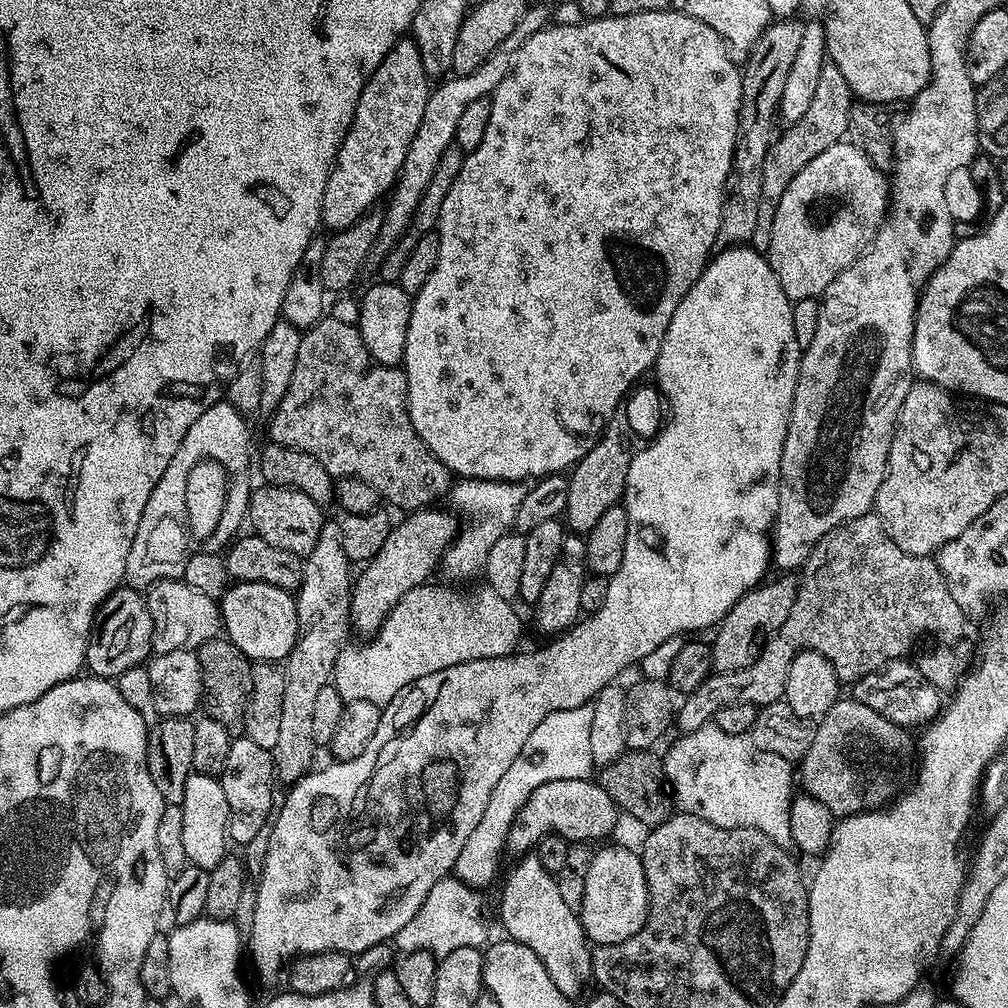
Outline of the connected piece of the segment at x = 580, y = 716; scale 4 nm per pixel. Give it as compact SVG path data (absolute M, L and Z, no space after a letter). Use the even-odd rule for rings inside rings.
M591 705L580 707L580 712L575 710L555 711L554 714L547 715L542 720L544 728L536 726L534 730L526 738L526 743L519 751L518 757L514 758L513 765L502 774L501 781L497 783L490 799L486 804L485 813L482 814L482 821L475 826L473 833L466 838L466 843L462 846L462 851L455 859L453 875L464 882L468 886L477 890L485 889L484 886L493 882L498 872L498 862L500 854L504 852L509 827L512 825L514 818L520 811L526 801L529 800L530 794L537 789L538 786L545 785L546 782L556 781L556 776L564 776L564 772L568 772L569 780L589 779L594 770L593 754L590 749L590 727L593 718L593 710Z

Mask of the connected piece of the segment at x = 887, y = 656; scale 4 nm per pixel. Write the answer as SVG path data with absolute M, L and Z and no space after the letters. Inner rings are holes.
M875 511L868 512L865 516L854 518L850 522L846 522L842 526L838 526L834 530L823 533L817 539L816 545L812 553L808 555L804 561L802 569L804 577L798 580L796 590L796 601L794 606L788 609L788 617L786 622L782 622L775 629L777 632L772 637L763 641L760 649L760 656L751 664L742 670L734 670L733 672L713 671L706 682L702 682L702 686L698 686L698 690L687 693L683 697L682 703L679 705L678 711L674 717L675 727L681 733L693 732L698 730L704 724L709 723L715 717L718 710L722 710L722 706L730 706L731 704L754 704L763 706L765 704L773 704L775 700L784 699L784 687L786 686L786 674L790 674L790 662L794 662L794 658L798 652L817 652L826 657L834 666L836 677L840 679L841 685L851 686L857 680L863 678L866 674L876 672L879 668L890 663L892 660L904 660L907 652L919 642L923 636L956 636L964 628L966 617L962 606L958 606L958 602L954 602L954 594L950 594L946 578L942 578L942 570L938 570L935 559L932 556L915 556L914 554L906 554L906 550L898 547L898 542L894 542L894 538L890 538L888 527L882 522L882 518L877 516Z

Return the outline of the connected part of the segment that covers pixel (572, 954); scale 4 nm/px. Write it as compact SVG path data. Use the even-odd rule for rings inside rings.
M524 854L517 860L520 861L509 870L500 892L500 924L508 931L505 932L507 939L530 946L530 950L542 958L550 982L554 982L564 996L579 997L584 983L592 980L592 948L577 909L566 906L555 875L544 869L535 854Z

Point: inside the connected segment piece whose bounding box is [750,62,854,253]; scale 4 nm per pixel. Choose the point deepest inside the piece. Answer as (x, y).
(826, 122)

